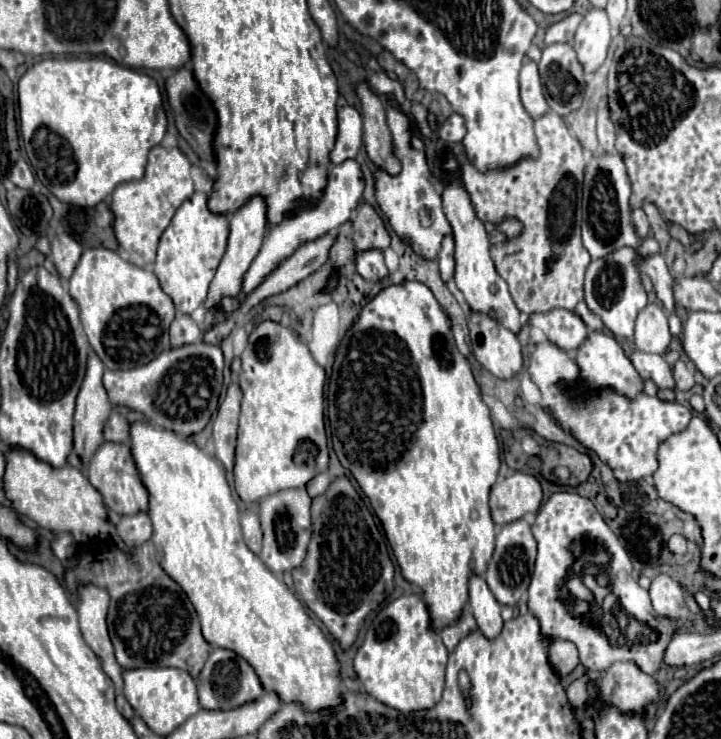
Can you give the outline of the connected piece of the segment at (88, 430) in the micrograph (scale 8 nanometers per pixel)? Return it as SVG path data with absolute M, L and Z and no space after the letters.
M91 351L89 361L87 361L87 373L85 373L81 391L77 395L75 423L73 423L73 449L83 459L85 465L93 457L97 447L103 443L103 423L107 421L107 417L111 413L111 401L109 401L109 395L107 395L107 391L103 387L103 371L105 371L103 361L97 357L97 353Z

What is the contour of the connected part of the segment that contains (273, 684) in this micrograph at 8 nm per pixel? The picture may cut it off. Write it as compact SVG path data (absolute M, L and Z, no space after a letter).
M147 419L145 421L133 421L131 423L131 455L133 455L133 463L137 467L137 473L143 481L143 485L147 487L147 493L149 493L149 517L151 517L151 523L153 523L153 545L159 553L159 561L161 561L161 567L165 569L165 573L169 577L173 577L173 581L177 581L181 585L181 589L187 593L189 601L193 603L195 611L197 611L197 617L199 617L199 623L201 623L201 631L203 631L203 637L213 645L213 647L223 647L223 649L233 649L235 653L241 653L241 657L245 657L255 673L261 677L261 683L263 687L269 691L277 691L281 693L281 701L283 703L289 703L289 701L301 701L301 705L305 705L305 709L309 711L317 711L317 709L325 709L325 707L333 707L333 705L339 705L341 699L339 699L339 661L335 657L335 651L331 647L331 643L327 641L327 637L323 635L323 631L313 623L313 619L307 615L305 607L301 605L301 601L287 589L287 585L283 583L281 577L277 577L275 573L269 573L269 569L265 569L263 561L253 553L249 551L249 547L245 545L243 541L243 535L241 535L241 523L239 523L239 509L237 509L237 503L233 499L233 493L227 485L227 479L225 479L225 469L221 463L217 463L217 459L209 457L205 451L201 451L195 443L191 441L183 441L179 439L173 431L167 431L167 429L157 429L153 427Z

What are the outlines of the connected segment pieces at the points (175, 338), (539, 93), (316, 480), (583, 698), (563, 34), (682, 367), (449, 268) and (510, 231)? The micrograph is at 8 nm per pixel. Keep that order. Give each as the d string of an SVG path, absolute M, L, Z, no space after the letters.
M179 313L171 323L171 347L193 343L201 337L199 325L185 313Z
M527 61L521 69L519 75L519 83L521 83L521 101L523 107L527 109L527 113L537 119L547 111L547 101L543 97L543 87L541 87L541 79L539 79L539 71L537 71L537 63L535 61Z
M319 473L317 477L313 477L313 481L309 481L307 491L309 491L311 497L317 497L317 495L325 493L325 489L329 487L329 483L331 483L331 477L327 473Z
M583 675L581 679L573 681L569 687L567 687L567 697L569 697L569 703L575 707L575 709L581 709L585 703L587 703L587 689L585 689L585 681L589 681L587 675Z
M571 13L563 21L551 25L547 29L547 33L545 33L545 45L551 45L551 43L571 43L573 37L575 37L577 25L581 23L581 19L583 19L583 15Z
M677 361L673 367L673 373L675 373L675 389L677 391L691 391L693 389L693 385L695 385L693 369L687 363Z
M445 237L445 239L443 239L441 253L439 253L439 269L441 269L441 277L443 277L443 281L449 281L449 279L453 277L453 273L455 273L453 251L455 251L453 237Z
M507 217L507 219L503 219L501 223L497 223L495 227L497 227L501 233L505 233L507 239L519 237L521 231L523 231L523 223L521 223L519 219L515 219L515 217Z

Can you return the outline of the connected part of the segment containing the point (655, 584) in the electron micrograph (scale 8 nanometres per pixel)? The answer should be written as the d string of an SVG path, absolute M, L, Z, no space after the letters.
M657 575L651 581L649 595L653 601L653 609L671 619L685 619L687 617L687 607L683 601L683 589L679 583L675 583L669 575Z

